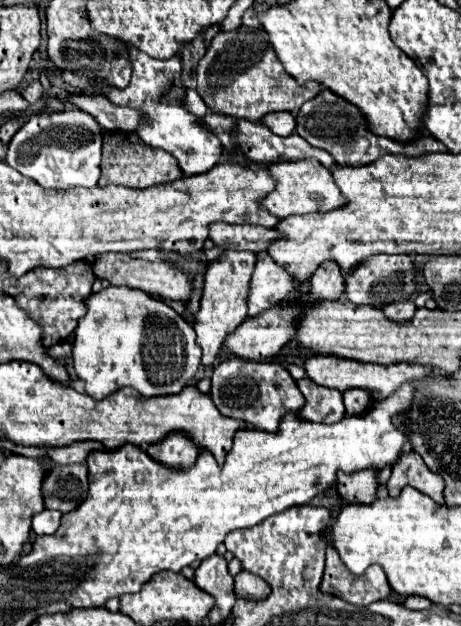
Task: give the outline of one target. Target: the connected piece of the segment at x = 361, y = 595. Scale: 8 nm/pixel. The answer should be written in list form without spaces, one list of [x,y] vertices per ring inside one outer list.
[[[332,544],[326,548],[326,570],[320,590],[356,606],[368,606],[372,602],[386,600],[392,594],[388,578],[380,566],[370,566],[368,572],[356,576],[348,572]]]

